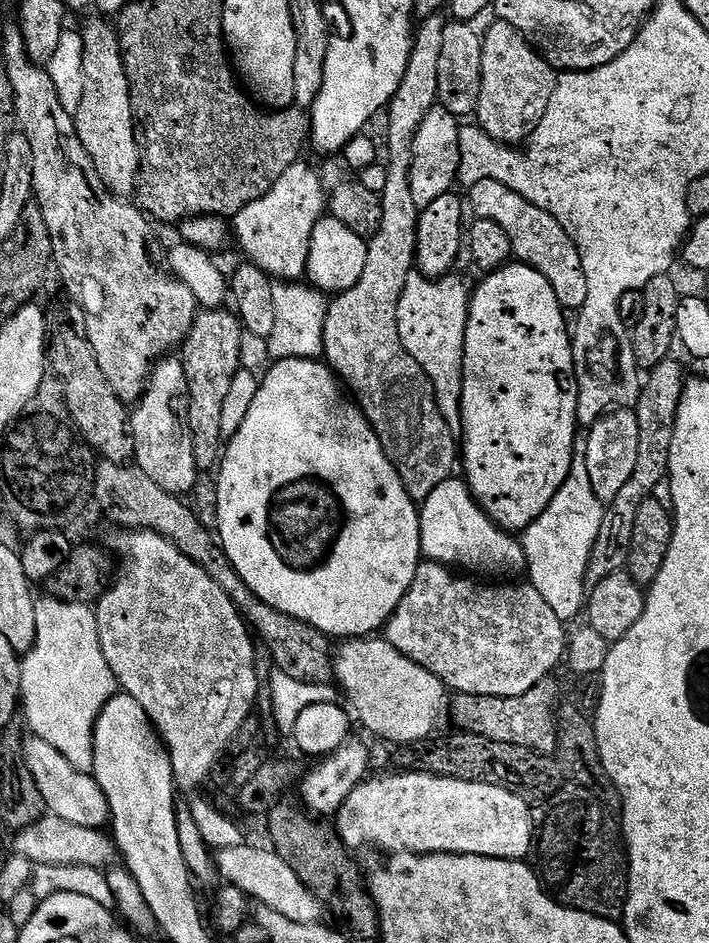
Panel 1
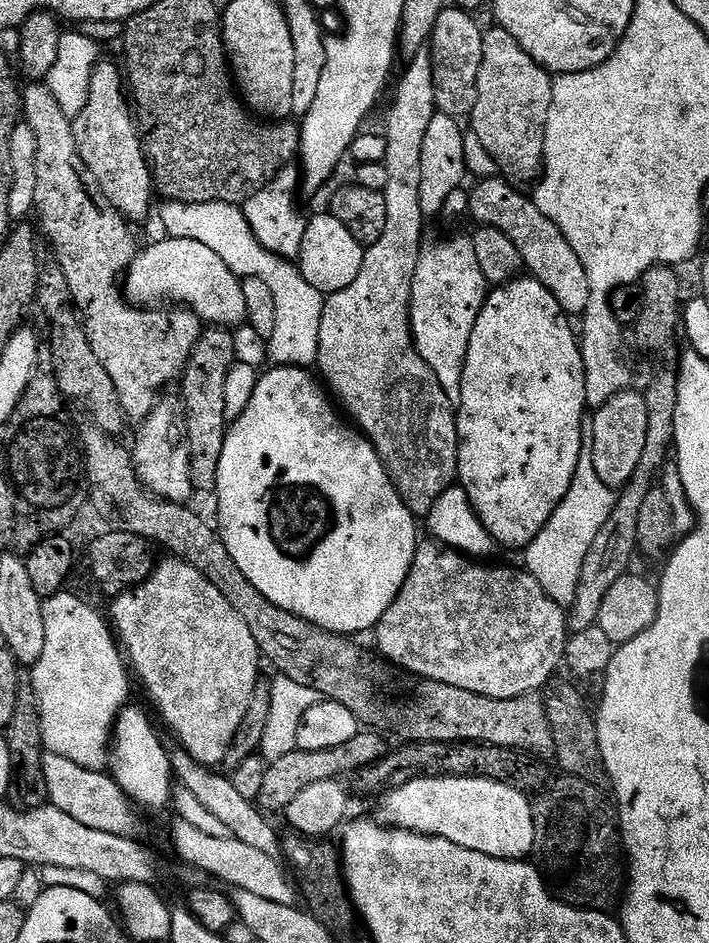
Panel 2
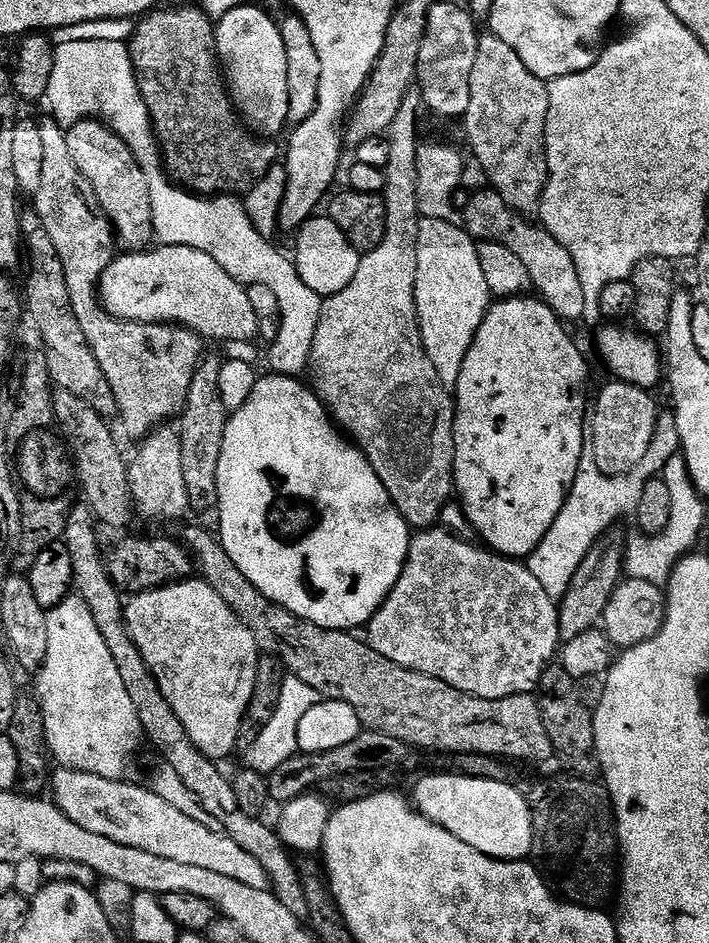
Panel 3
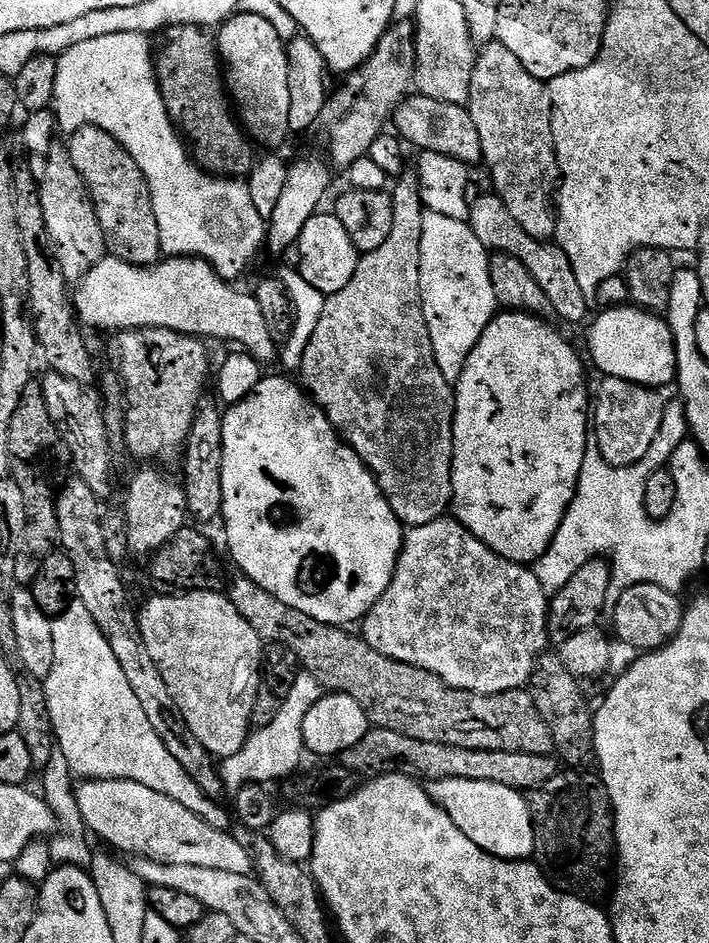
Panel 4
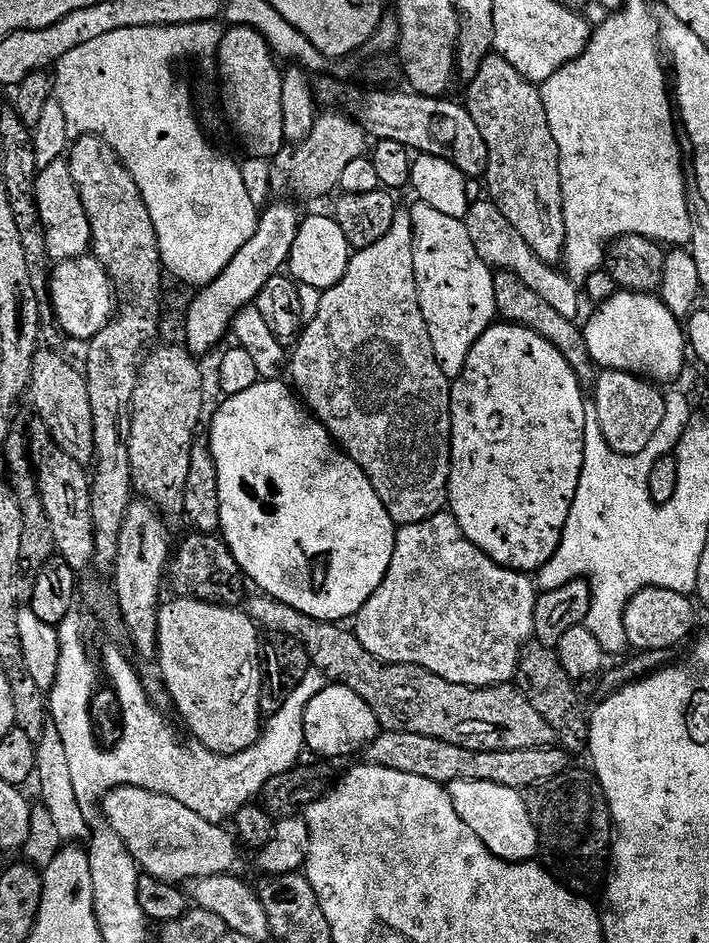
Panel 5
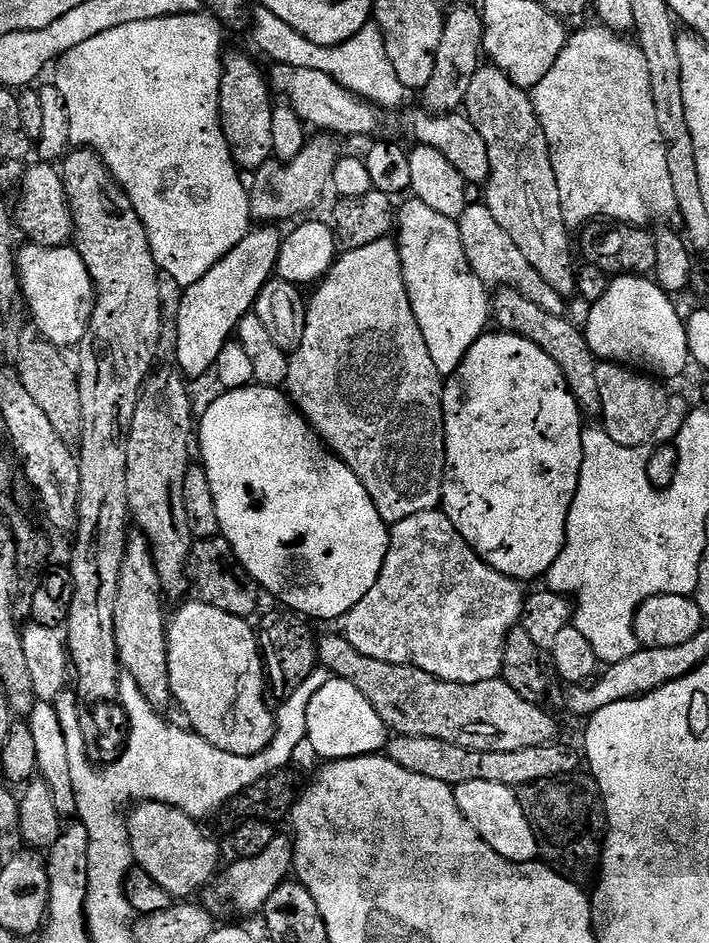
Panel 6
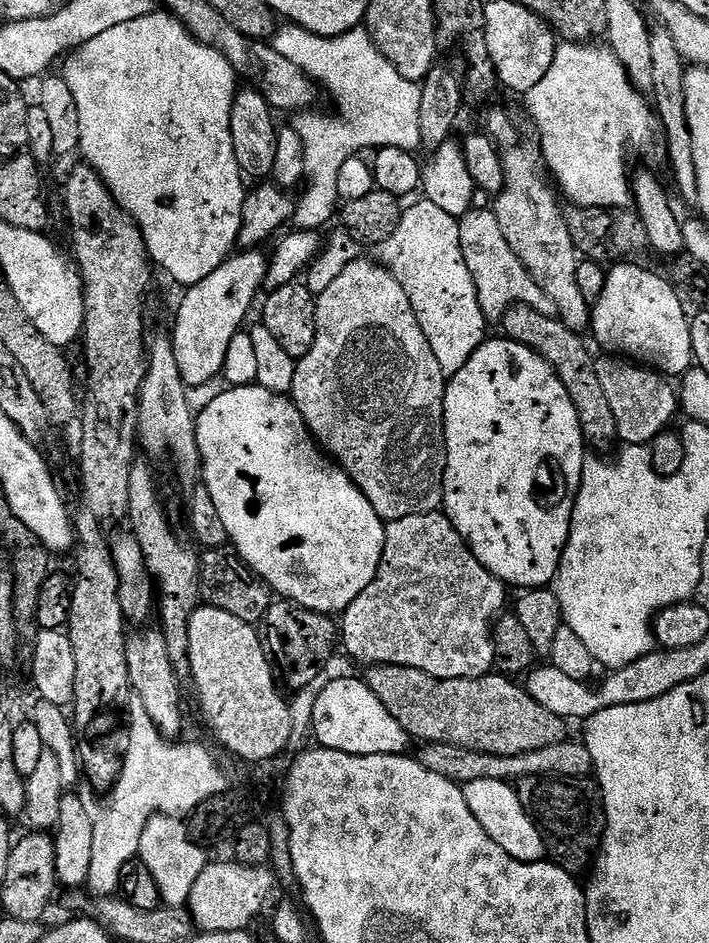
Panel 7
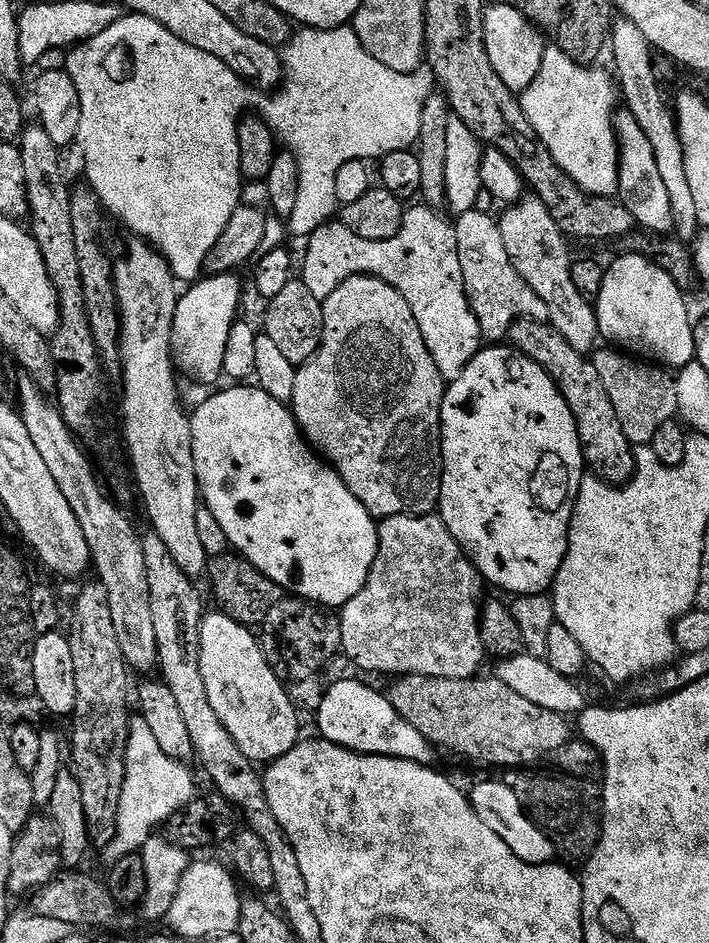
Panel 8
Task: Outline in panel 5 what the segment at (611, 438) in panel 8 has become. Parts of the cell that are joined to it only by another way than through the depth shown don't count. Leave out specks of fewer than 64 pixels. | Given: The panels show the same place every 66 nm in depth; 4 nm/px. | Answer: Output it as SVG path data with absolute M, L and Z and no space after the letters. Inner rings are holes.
M501 271L495 273L494 302L496 303L496 315L501 321L517 324L542 334L542 338L546 338L546 342L550 342L550 346L554 346L558 354L562 354L562 358L570 362L581 385L588 386L595 381L598 369L596 363L590 358L590 350L586 350L586 338L581 325L570 318L562 318L562 314L558 314L558 310L553 310L550 302L545 302L540 295L534 294L534 290L530 290L530 286L526 286L526 282L518 278L518 274Z

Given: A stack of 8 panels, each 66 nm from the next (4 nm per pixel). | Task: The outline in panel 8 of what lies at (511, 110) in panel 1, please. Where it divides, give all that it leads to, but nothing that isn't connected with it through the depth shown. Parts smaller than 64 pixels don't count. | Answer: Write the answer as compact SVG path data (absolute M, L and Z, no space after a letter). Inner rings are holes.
M521 198L515 204L505 207L503 209L504 216L499 217L502 242L506 242L506 254L510 254L510 262L514 262L514 270L518 270L518 274L522 274L522 282L526 282L530 286L530 290L534 290L534 294L538 294L538 298L542 298L542 302L546 302L548 323L552 328L558 330L558 334L562 334L562 338L566 338L566 342L570 342L570 346L574 346L574 350L585 354L591 353L597 347L596 340L601 339L600 327L593 301L578 294L578 289L574 286L572 277L574 253L568 249L569 237L565 236L564 229L558 226L558 222L540 199L528 199Z

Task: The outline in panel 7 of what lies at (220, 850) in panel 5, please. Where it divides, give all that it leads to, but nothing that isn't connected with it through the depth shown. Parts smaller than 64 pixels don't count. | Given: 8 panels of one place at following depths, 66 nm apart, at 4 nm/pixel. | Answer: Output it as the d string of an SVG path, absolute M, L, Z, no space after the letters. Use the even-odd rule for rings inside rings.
M157 816L146 822L146 830L142 830L142 842L138 859L154 874L154 882L158 882L160 903L166 908L184 908L190 898L190 890L194 882L198 882L198 874L210 863L204 857L205 849L193 840L188 832L187 823L175 816Z

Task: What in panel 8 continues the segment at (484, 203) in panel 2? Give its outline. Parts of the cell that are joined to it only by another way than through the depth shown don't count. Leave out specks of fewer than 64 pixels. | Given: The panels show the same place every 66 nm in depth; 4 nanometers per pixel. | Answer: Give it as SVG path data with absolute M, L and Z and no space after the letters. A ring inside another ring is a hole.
M476 211L462 212L455 217L454 227L458 238L458 262L462 262L462 278L466 286L466 298L478 318L481 337L488 342L507 341L510 326L519 320L548 323L546 302L522 282L522 274L514 270L510 254L506 254L506 242L502 242L502 230L495 215Z

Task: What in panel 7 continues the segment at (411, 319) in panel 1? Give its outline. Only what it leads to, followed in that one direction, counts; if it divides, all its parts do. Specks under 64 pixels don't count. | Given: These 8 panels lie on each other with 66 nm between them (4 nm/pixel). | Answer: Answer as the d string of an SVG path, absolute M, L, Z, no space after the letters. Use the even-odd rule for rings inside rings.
M420 198L417 204L401 211L398 230L386 242L375 245L374 252L375 259L406 290L406 298L410 298L410 306L418 314L418 326L422 326L422 334L426 334L426 342L430 342L445 377L458 374L486 339L486 321L482 306L478 306L474 278L470 278L466 258L462 258L459 219L427 198Z

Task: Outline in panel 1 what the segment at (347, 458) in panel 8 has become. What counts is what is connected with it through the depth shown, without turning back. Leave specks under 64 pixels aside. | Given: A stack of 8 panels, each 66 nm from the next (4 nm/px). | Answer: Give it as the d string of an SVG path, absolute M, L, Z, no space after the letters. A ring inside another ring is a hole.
M440 14L425 16L419 21L412 38L410 62L406 66L406 74L402 74L402 86L398 86L394 98L387 106L389 160L386 160L386 190L380 193L382 226L378 226L378 234L374 234L368 241L366 270L362 270L362 278L358 278L355 286L339 293L329 303L322 355L328 367L336 373L343 387L350 393L360 413L368 419L370 426L378 434L382 450L386 450L390 462L398 470L410 498L417 502L430 498L437 486L453 479L455 472L452 471L455 468L457 471L458 468L457 433L438 410L434 386L426 370L422 370L422 366L418 366L418 362L414 362L414 358L406 354L402 338L398 334L398 302L402 298L402 290L406 290L406 282L414 275L414 269L417 267L416 239L421 208L414 206L414 190L410 190L412 151L417 130L422 126L426 114L430 114L430 110L438 104L438 58L442 54L442 34L449 23L442 17Z

